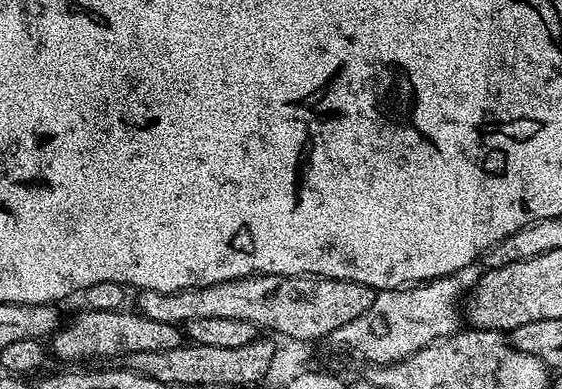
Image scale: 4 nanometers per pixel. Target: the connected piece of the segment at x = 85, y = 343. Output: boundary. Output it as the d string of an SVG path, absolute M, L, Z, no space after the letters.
M124 309L121 311L89 311L80 310L80 315L75 315L71 320L64 322L54 335L50 336L49 347L59 359L64 359L64 364L71 365L74 359L115 359L126 357L133 353L162 353L165 349L177 349L184 346L185 335L176 324L165 321L153 321L149 317L140 315L134 310Z

